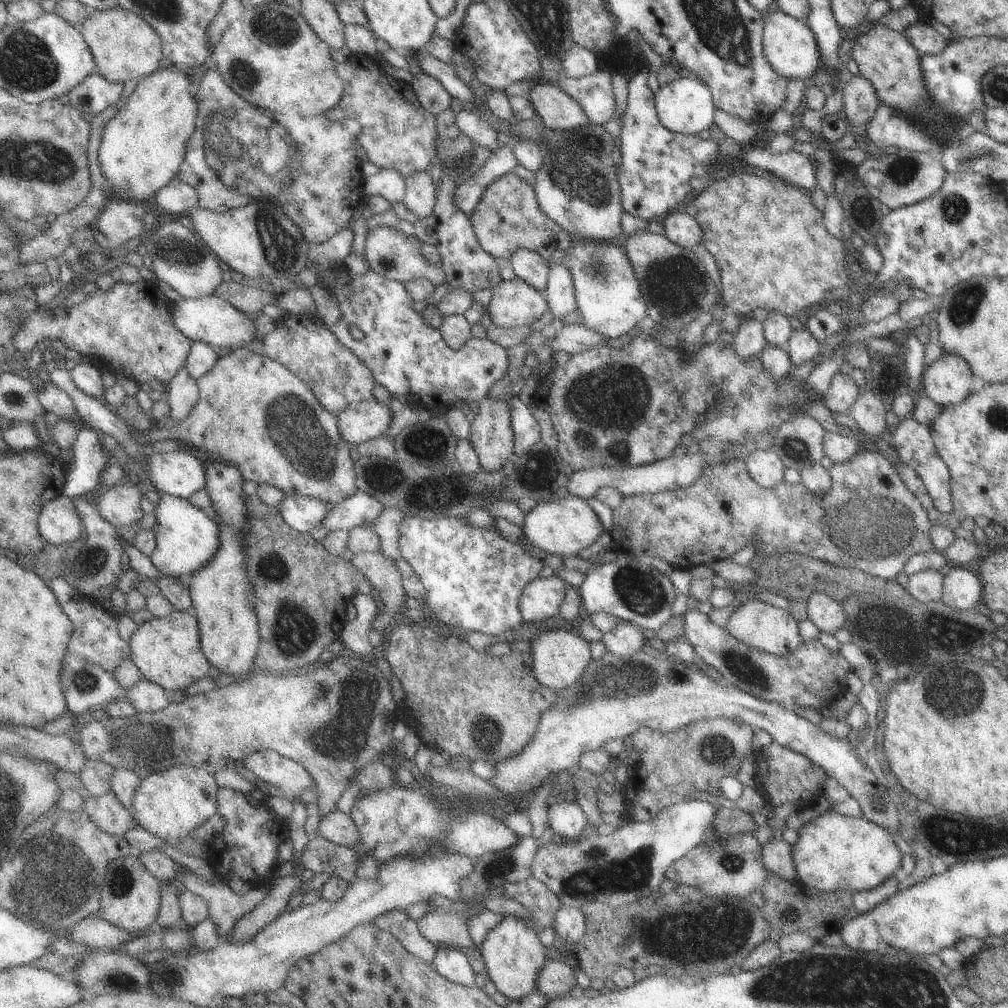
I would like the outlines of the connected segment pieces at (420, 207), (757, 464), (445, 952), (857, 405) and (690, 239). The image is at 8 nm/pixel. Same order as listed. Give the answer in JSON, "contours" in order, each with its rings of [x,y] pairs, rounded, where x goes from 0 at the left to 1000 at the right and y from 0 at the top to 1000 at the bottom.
{"contours":[[[[427,168],[413,171],[402,179],[403,192],[399,200],[415,217],[427,214],[432,206],[434,185],[427,171]]],[[[766,445],[746,448],[739,459],[746,476],[757,484],[765,486],[778,478],[778,468],[781,463],[776,460],[776,456]]],[[[435,941],[431,948],[430,960],[436,968],[445,974],[471,979],[472,966],[464,948],[454,942]]],[[[856,388],[843,405],[841,413],[849,419],[855,430],[869,437],[877,433],[881,427],[879,410],[879,405],[871,391],[867,388]]],[[[668,209],[656,217],[659,222],[659,234],[674,244],[687,247],[697,236],[694,222],[681,210]]]]}

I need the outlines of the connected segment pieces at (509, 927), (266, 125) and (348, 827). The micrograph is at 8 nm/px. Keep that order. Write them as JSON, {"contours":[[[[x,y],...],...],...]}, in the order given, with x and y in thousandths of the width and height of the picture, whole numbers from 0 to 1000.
{"contours":[[[[509,908],[502,911],[482,929],[476,942],[485,970],[490,974],[494,983],[504,989],[505,992],[514,994],[532,981],[532,972],[542,956],[544,950],[549,947],[538,938],[533,924],[524,914]]],[[[211,68],[202,73],[199,84],[191,90],[191,94],[196,101],[196,112],[176,176],[196,190],[197,204],[222,212],[237,206],[238,202],[276,195],[286,214],[298,224],[302,238],[312,243],[319,242],[345,226],[349,212],[359,205],[361,194],[359,185],[362,174],[357,170],[358,159],[353,155],[355,133],[359,131],[355,119],[343,117],[327,120],[323,117],[323,111],[302,115],[288,107],[277,111],[276,121],[276,115],[270,109],[244,101]]],[[[337,804],[330,805],[325,810],[317,812],[314,828],[333,838],[349,840],[357,835],[357,825],[349,812]]]]}

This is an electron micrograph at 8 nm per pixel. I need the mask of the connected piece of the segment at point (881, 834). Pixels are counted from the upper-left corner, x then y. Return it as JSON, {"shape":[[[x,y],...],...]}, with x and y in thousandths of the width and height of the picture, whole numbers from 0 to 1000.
{"shape":[[[823,805],[811,809],[792,824],[792,834],[786,839],[788,859],[792,863],[792,875],[802,881],[827,886],[835,883],[843,885],[867,883],[887,868],[894,868],[896,848],[885,826],[880,822],[862,815],[857,811],[841,811]]]}

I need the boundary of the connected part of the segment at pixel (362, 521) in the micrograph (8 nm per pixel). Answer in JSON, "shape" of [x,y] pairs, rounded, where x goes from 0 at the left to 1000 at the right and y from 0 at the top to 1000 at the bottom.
{"shape":[[[356,482],[349,493],[341,496],[323,510],[317,522],[326,528],[333,526],[346,528],[351,522],[363,522],[365,518],[371,519],[379,508],[379,500],[371,492],[367,493],[367,490],[363,490]]]}

